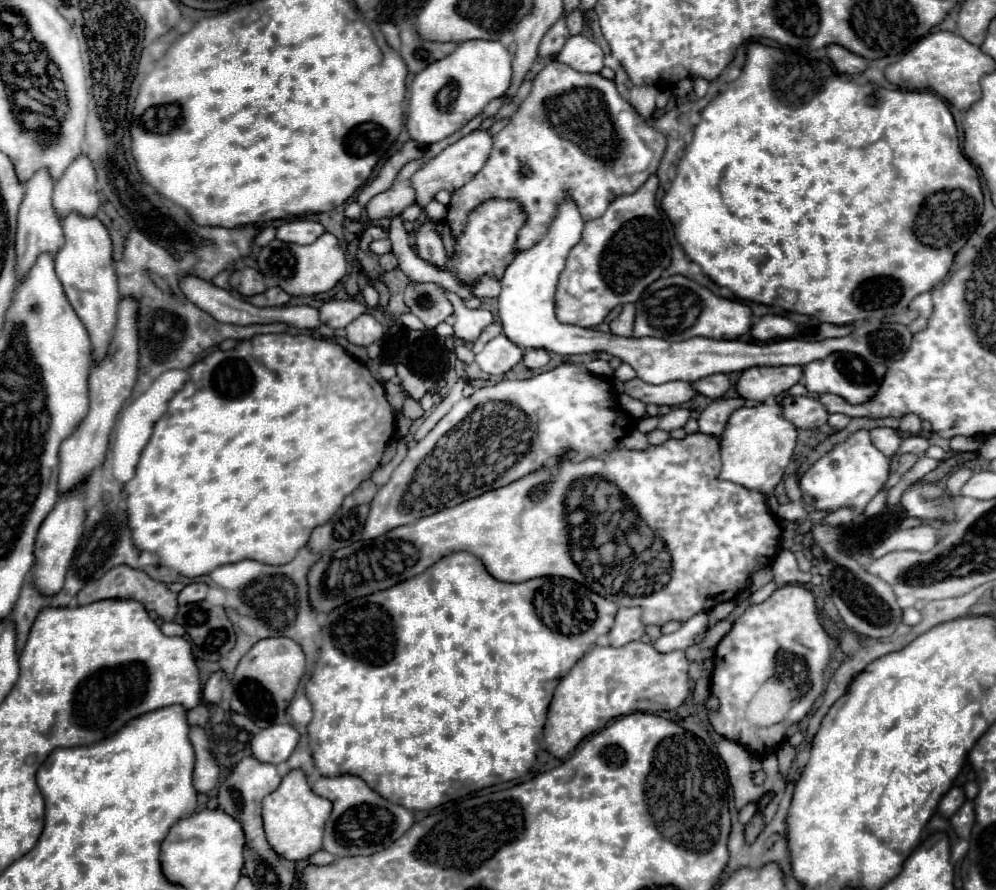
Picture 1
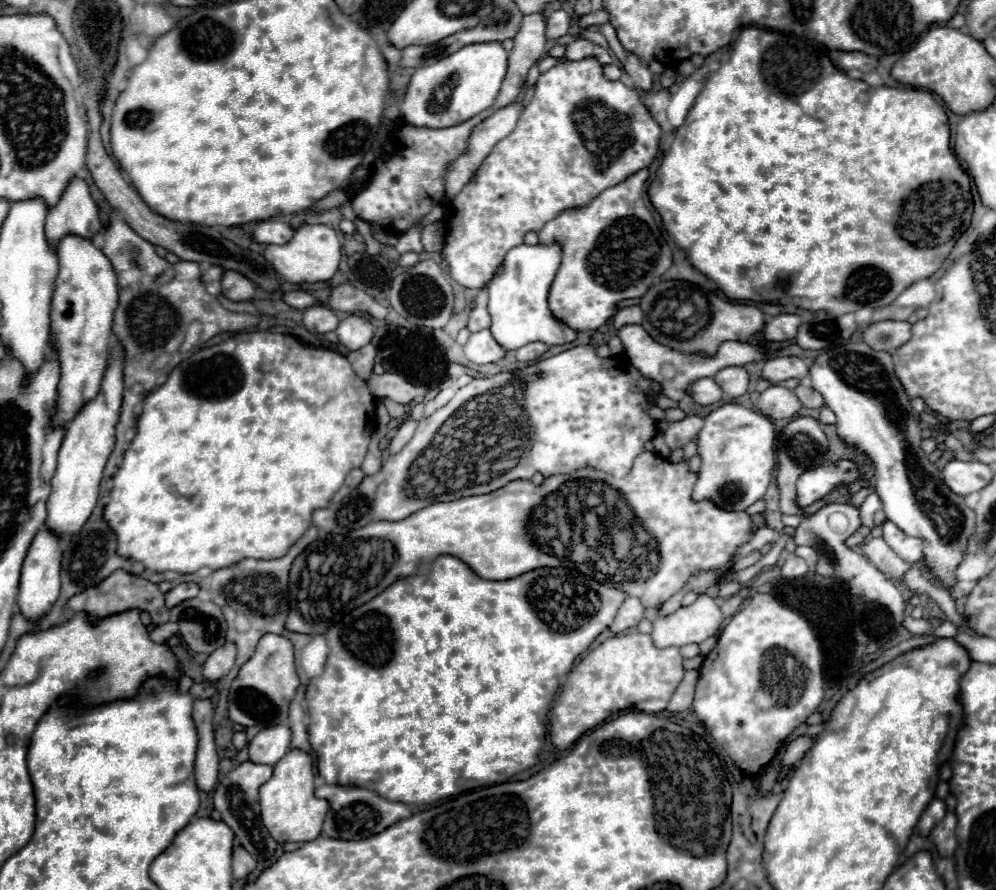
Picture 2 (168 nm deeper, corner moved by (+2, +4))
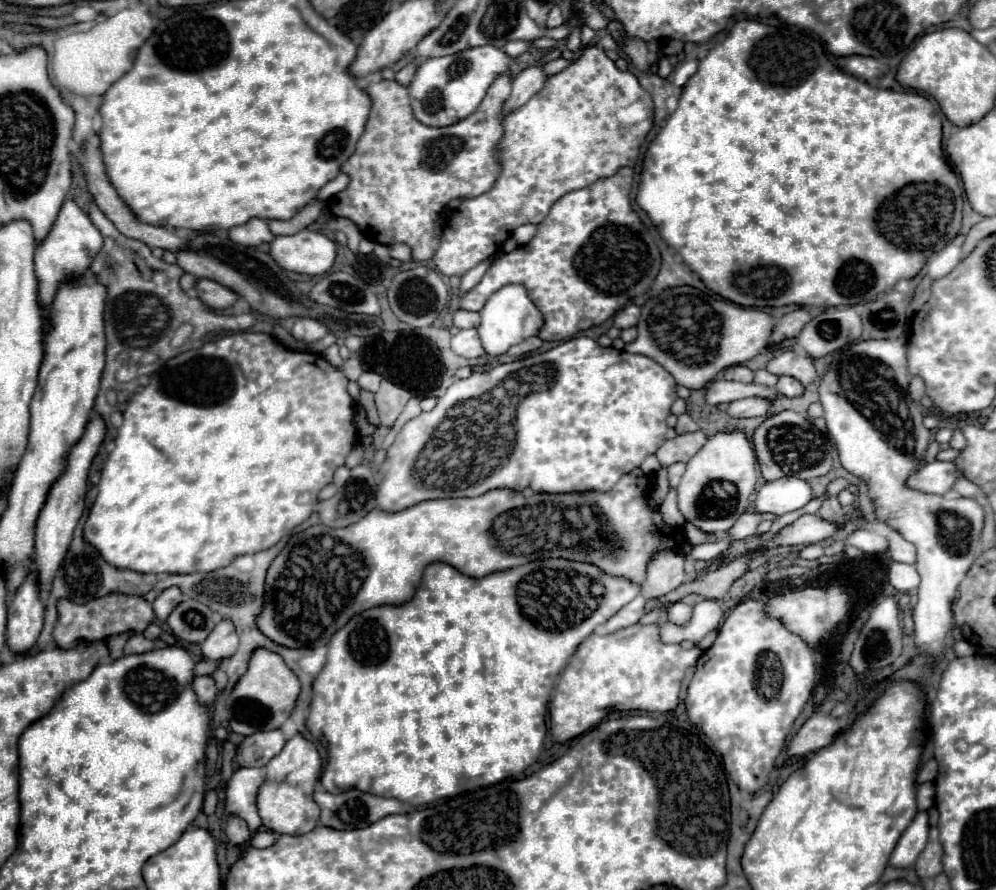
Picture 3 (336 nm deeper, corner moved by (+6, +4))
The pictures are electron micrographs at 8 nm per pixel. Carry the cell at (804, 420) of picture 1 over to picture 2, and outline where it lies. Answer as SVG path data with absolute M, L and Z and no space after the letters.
M770 386L760 394L756 410L768 418L792 418L798 414L800 402L792 390L782 386Z

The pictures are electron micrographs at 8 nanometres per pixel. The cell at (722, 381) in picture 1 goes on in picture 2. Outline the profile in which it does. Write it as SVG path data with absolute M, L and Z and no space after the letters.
M728 366L728 368L722 368L714 380L724 388L724 392L730 396L730 398L738 398L742 394L748 392L748 384L750 384L750 378L748 378L748 372L746 368L742 366Z

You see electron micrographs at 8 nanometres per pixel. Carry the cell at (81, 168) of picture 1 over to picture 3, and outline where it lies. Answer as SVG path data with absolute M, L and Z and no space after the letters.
M66 200L60 208L60 214L54 222L54 226L50 228L50 232L46 234L46 238L38 244L36 248L36 276L40 282L40 292L38 298L44 306L44 312L48 314L54 292L58 288L58 284L62 282L64 276L82 276L88 272L92 258L98 254L98 250L102 248L102 236L100 230L92 224L90 216L74 202L74 200Z

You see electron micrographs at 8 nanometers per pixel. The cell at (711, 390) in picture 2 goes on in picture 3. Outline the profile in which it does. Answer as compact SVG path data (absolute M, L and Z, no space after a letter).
M712 380L706 386L706 404L718 406L722 402L734 402L748 396L768 396L778 398L778 394L772 388L758 386L758 384L740 384L740 382L728 382L728 380Z

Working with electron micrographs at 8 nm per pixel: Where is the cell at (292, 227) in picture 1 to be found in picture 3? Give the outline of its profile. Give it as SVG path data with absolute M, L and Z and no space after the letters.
M252 218L242 226L230 228L230 240L236 240L236 244L244 246L260 246L264 242L272 242L274 234L270 232L266 220Z

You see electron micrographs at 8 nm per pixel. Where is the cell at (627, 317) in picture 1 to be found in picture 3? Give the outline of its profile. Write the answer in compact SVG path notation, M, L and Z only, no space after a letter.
M630 304L630 306L622 308L622 310L614 316L614 326L620 328L620 330L622 330L622 328L632 328L632 326L638 324L638 318L640 318L640 308L634 306L634 304Z

